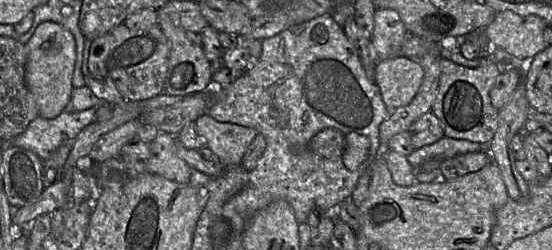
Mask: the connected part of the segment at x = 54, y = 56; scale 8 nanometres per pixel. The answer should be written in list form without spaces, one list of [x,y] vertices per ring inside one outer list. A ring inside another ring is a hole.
[[[42,22],[25,45],[25,83],[35,99],[39,117],[54,119],[71,100],[72,77],[76,61],[76,42],[73,34],[54,22]]]

